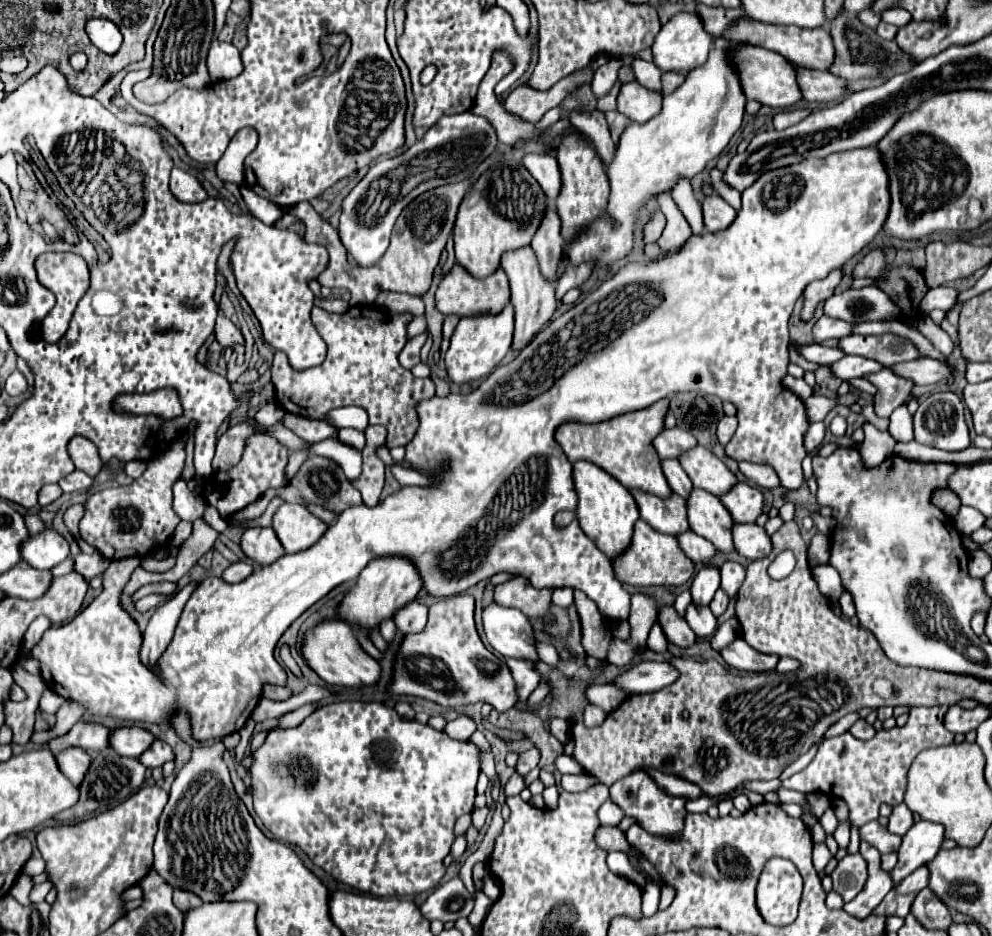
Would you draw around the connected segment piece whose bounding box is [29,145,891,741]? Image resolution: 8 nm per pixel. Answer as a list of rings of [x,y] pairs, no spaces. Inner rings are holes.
[[[877,145],[833,153],[823,159],[807,159],[763,173],[763,177],[743,191],[743,207],[727,231],[693,235],[681,251],[657,263],[627,263],[597,291],[589,293],[581,303],[541,329],[531,345],[521,349],[511,363],[497,367],[473,393],[451,393],[443,399],[433,397],[421,401],[417,407],[421,425],[405,447],[405,461],[421,475],[429,477],[433,485],[403,485],[375,507],[357,505],[345,509],[313,547],[295,555],[283,555],[271,565],[257,567],[241,583],[231,585],[221,577],[203,579],[179,617],[169,649],[159,659],[159,675],[139,661],[141,631],[121,605],[121,575],[131,563],[115,561],[103,573],[105,589],[101,595],[71,623],[47,629],[41,641],[31,649],[29,655],[41,663],[43,681],[51,691],[83,705],[85,711],[95,717],[171,725],[171,717],[187,713],[195,741],[223,739],[245,725],[265,683],[285,685],[285,669],[273,657],[273,649],[285,629],[331,589],[355,579],[371,559],[389,555],[407,555],[431,597],[453,597],[499,571],[509,571],[527,577],[537,589],[581,589],[599,605],[607,621],[627,619],[631,595],[615,579],[611,561],[597,551],[577,519],[571,527],[555,531],[553,515],[557,511],[577,509],[573,466],[559,443],[555,443],[555,431],[563,423],[601,423],[683,391],[713,393],[737,407],[739,427],[725,447],[725,453],[735,461],[767,463],[777,471],[785,489],[797,489],[803,483],[803,435],[809,421],[803,401],[781,383],[789,365],[787,347],[791,337],[787,321],[795,301],[811,281],[823,279],[833,269],[843,267],[875,239],[885,225],[889,207],[889,177]],[[639,289],[659,293],[657,305],[653,307],[653,297],[639,295]],[[509,479],[511,499],[507,499],[509,491],[505,491],[505,481]],[[523,481],[527,483],[527,521]],[[495,501],[499,507],[509,501],[509,507],[505,519],[493,523],[493,535],[489,537],[489,533],[483,533],[477,525]]]

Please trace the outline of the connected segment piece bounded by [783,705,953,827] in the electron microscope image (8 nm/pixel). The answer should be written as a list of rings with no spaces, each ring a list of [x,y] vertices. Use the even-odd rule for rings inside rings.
[[[945,705],[911,709],[909,721],[903,727],[881,729],[869,741],[857,739],[849,731],[839,737],[823,739],[815,759],[803,771],[785,779],[783,787],[801,793],[821,791],[823,795],[845,799],[849,805],[851,823],[861,827],[863,823],[879,817],[881,803],[899,805],[903,801],[903,793],[907,787],[907,769],[923,749],[953,743],[953,733],[943,727],[945,711]]]

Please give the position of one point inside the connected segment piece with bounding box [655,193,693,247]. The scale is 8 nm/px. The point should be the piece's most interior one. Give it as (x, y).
(677, 231)

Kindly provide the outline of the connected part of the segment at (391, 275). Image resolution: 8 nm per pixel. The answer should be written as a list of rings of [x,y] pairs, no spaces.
[[[469,179],[455,183],[455,185],[443,185],[439,189],[431,189],[423,195],[419,195],[403,213],[399,215],[393,235],[391,235],[389,249],[385,255],[371,267],[357,267],[347,261],[347,252],[343,243],[339,241],[337,231],[319,217],[319,213],[311,207],[311,203],[303,201],[291,207],[291,215],[299,217],[307,225],[305,239],[309,243],[319,243],[329,251],[329,265],[327,269],[319,275],[318,282],[323,287],[343,287],[349,289],[351,293],[351,303],[353,305],[371,305],[379,293],[383,291],[395,291],[395,293],[409,293],[423,297],[433,281],[433,271],[439,263],[441,251],[445,249],[447,237],[453,229],[457,207],[465,193],[469,191]]]

